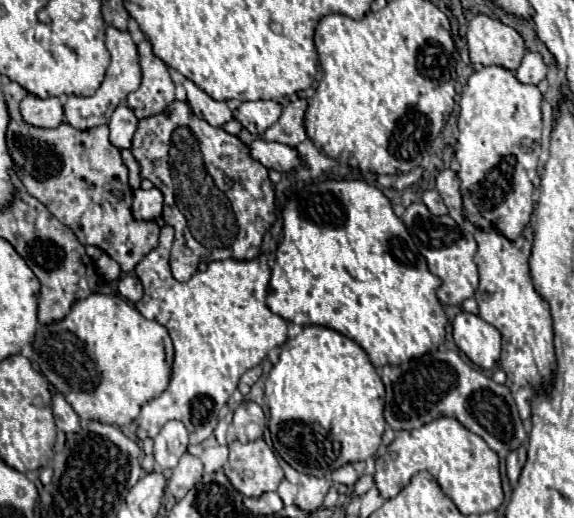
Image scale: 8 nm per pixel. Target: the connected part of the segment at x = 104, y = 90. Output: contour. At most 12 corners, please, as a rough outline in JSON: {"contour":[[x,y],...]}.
{"contour":[[106,29],[110,65],[92,97],[68,97],[64,115],[80,131],[106,125],[140,85],[128,31]]}

